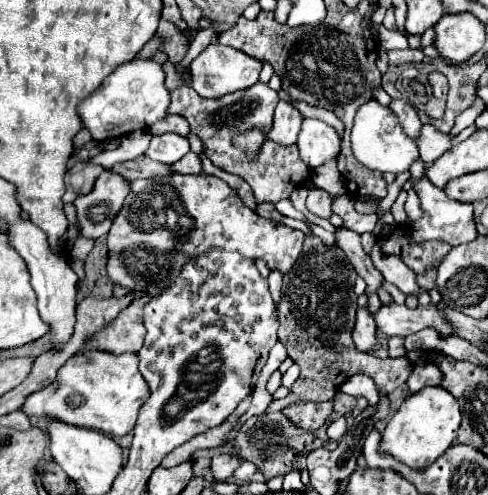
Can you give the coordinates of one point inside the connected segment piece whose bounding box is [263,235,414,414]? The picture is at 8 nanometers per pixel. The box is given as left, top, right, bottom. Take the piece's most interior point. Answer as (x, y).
(318, 309)

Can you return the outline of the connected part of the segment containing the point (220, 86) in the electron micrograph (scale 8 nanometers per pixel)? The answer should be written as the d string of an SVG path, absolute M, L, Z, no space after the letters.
M210 43L192 63L190 63L190 75L192 75L192 87L202 97L222 97L226 93L234 93L240 89L246 89L254 85L260 77L262 63L254 57L248 57L246 53L226 47L220 43Z

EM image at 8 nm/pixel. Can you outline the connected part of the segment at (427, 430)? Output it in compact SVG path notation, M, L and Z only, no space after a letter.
M424 387L418 393L410 395L400 405L396 415L390 419L382 433L380 451L392 453L398 461L406 463L408 467L422 469L436 461L456 441L460 421L462 421L460 405L450 391L446 391L444 387Z

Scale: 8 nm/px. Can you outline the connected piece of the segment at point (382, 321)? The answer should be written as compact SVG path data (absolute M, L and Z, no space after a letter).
M388 305L388 307L380 307L376 313L372 313L374 321L376 321L376 329L380 333L386 335L400 335L406 337L410 333L416 333L420 329L426 327L434 327L438 329L438 333L450 335L454 333L454 329L450 329L450 323L446 321L446 317L442 317L440 309L430 305L430 307L420 307L418 309L408 309L406 305Z

